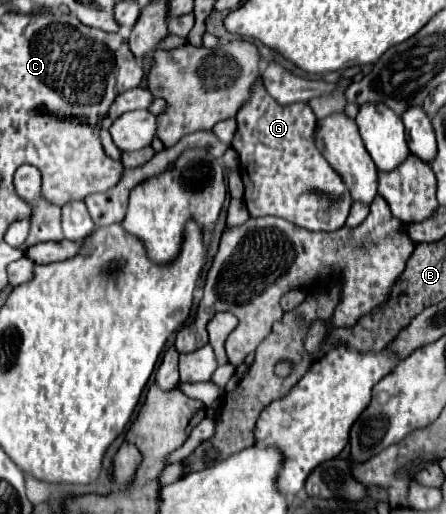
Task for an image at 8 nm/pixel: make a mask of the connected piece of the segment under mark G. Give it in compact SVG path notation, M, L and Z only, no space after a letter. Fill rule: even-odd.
M257 80L251 88L249 100L237 112L237 132L231 148L239 152L239 172L245 184L245 204L253 218L261 216L277 216L287 222L307 228L307 230L337 230L345 224L347 214L351 210L351 196L343 184L343 180L333 172L329 162L315 146L315 126L317 118L307 102L293 102L281 106L277 100L269 96L263 82Z

